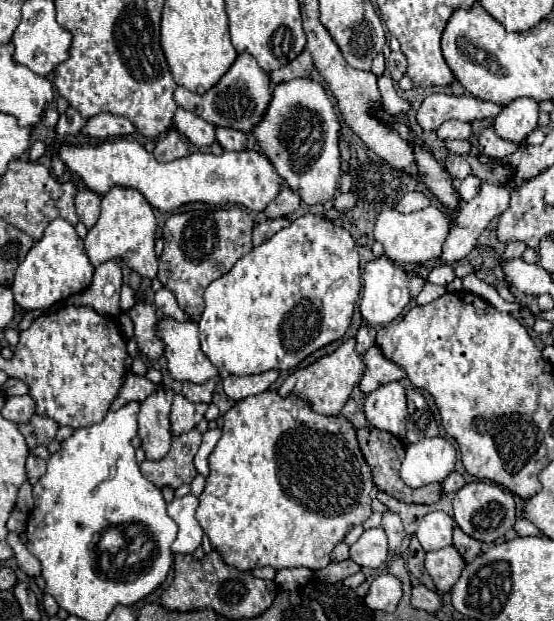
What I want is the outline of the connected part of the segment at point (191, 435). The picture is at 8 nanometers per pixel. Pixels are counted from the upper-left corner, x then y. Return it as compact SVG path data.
M195 428L185 434L173 436L171 450L165 458L141 462L143 476L151 480L157 488L163 488L163 486L179 488L183 482L191 484L191 480L197 476L193 458L201 446L201 438L203 436Z

